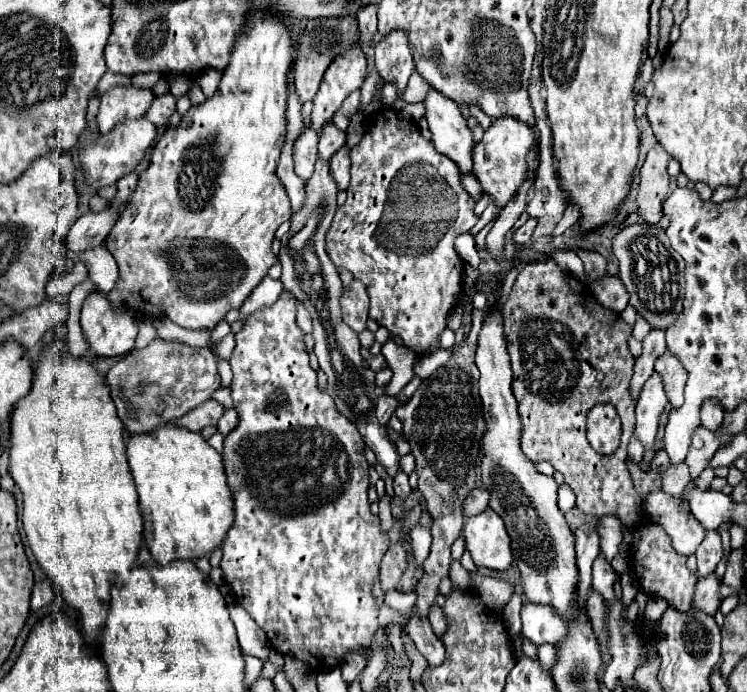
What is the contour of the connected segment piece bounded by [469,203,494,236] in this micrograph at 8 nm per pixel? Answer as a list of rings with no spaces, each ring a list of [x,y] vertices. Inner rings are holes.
[[[490,203],[490,205],[486,207],[486,211],[484,211],[484,213],[478,217],[477,224],[469,232],[476,236],[483,229],[483,227],[486,226],[486,223],[492,219],[492,215],[494,215],[494,205]]]

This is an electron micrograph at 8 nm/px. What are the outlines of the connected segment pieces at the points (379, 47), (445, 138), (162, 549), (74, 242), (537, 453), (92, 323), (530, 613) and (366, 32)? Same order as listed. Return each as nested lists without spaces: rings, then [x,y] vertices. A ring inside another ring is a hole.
[[[390,31],[380,43],[376,43],[376,69],[382,81],[394,83],[398,97],[402,99],[410,75],[414,73],[414,61],[408,45],[408,37],[402,31]]]
[[[434,89],[424,99],[426,103],[426,121],[432,131],[432,143],[436,151],[448,155],[464,175],[474,175],[474,161],[472,161],[472,131],[466,119],[460,113],[460,107],[438,95]]]
[[[166,423],[148,435],[128,441],[128,465],[146,521],[146,547],[156,563],[174,559],[198,561],[218,549],[234,523],[234,499],[226,485],[220,453],[200,433]]]
[[[106,207],[104,211],[98,213],[94,211],[84,213],[70,229],[66,237],[66,247],[70,251],[88,251],[102,245],[110,229],[114,227],[116,219],[118,219],[118,211],[114,211],[112,207]]]
[[[552,257],[530,261],[518,275],[508,301],[502,307],[504,333],[508,341],[508,355],[512,361],[512,393],[518,401],[518,413],[522,421],[520,449],[530,461],[548,461],[556,471],[564,475],[566,485],[576,495],[576,505],[584,515],[604,517],[614,515],[626,527],[636,525],[644,515],[642,501],[634,489],[632,477],[626,467],[626,449],[634,433],[634,399],[630,397],[630,377],[634,357],[628,349],[628,337],[632,327],[622,317],[602,307],[586,285],[562,271]],[[598,403],[610,403],[616,407],[622,419],[620,447],[612,455],[596,453],[586,439],[586,415]]]
[[[94,291],[94,293],[88,295],[88,299],[82,305],[80,327],[86,335],[90,351],[94,355],[98,355],[98,357],[118,357],[118,355],[126,355],[128,351],[132,351],[134,339],[136,339],[136,333],[138,333],[138,319],[136,319],[134,313],[114,311],[108,297],[100,291]]]
[[[524,603],[521,609],[521,633],[534,645],[558,645],[568,635],[568,623],[562,621],[552,607]]]
[[[370,3],[370,5],[362,5],[358,9],[358,15],[356,15],[356,21],[358,21],[358,27],[360,27],[360,35],[362,35],[362,41],[372,41],[374,33],[376,33],[376,5]]]

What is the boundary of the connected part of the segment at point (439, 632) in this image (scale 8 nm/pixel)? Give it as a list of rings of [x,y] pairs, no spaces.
[[[434,605],[429,614],[429,621],[432,625],[432,629],[435,632],[435,634],[440,638],[442,635],[444,635],[443,632],[446,631],[448,628],[446,617],[442,611],[442,608],[438,605]]]

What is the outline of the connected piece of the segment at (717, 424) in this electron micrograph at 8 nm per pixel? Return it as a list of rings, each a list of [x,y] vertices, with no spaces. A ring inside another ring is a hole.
[[[714,399],[706,401],[706,405],[702,405],[700,415],[702,415],[702,425],[704,425],[706,429],[710,429],[710,431],[720,429],[722,423],[724,423],[724,409],[722,409],[722,405],[720,405],[718,401],[714,401]]]

